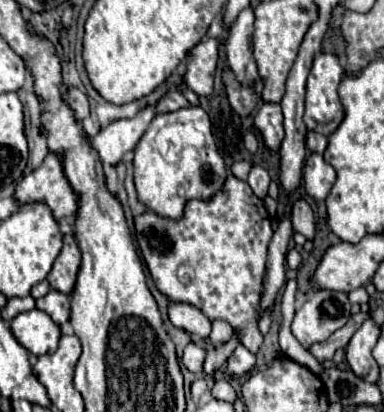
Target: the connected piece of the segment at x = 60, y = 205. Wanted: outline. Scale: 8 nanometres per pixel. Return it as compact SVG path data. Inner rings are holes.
M50 153L50 155L44 159L44 163L42 163L40 169L32 171L30 175L26 175L26 177L18 183L18 187L16 187L16 199L18 199L18 203L28 203L30 199L42 201L42 203L46 203L46 205L54 211L54 217L56 217L56 219L62 219L62 217L66 217L66 215L76 213L78 203L80 203L80 197L78 197L78 193L72 189L72 185L68 183L68 179L66 179L66 175L64 175L64 157L62 157L62 153Z

